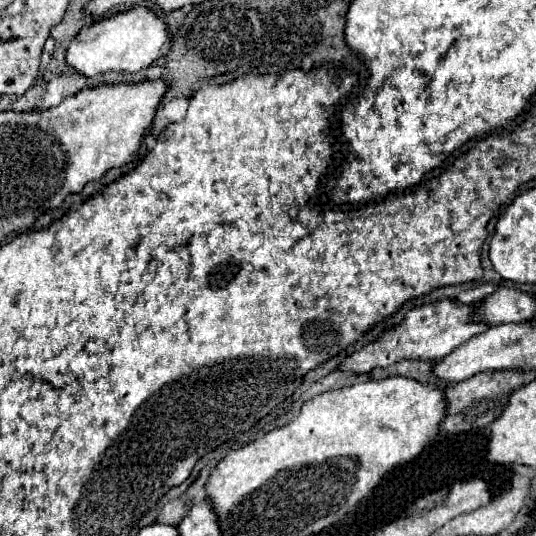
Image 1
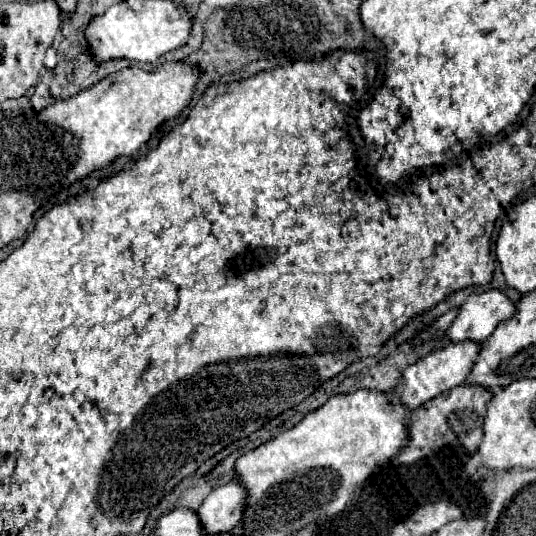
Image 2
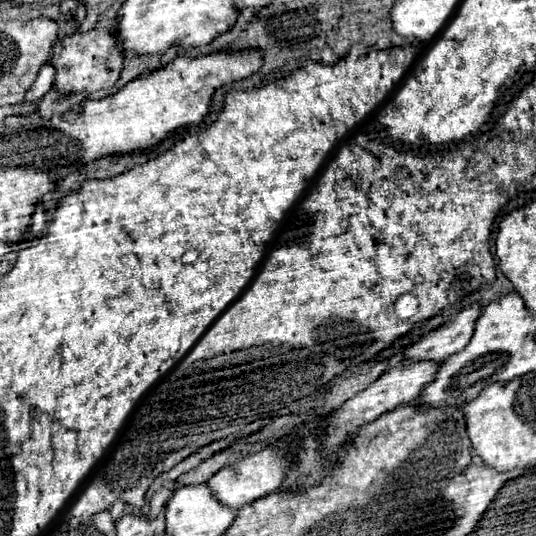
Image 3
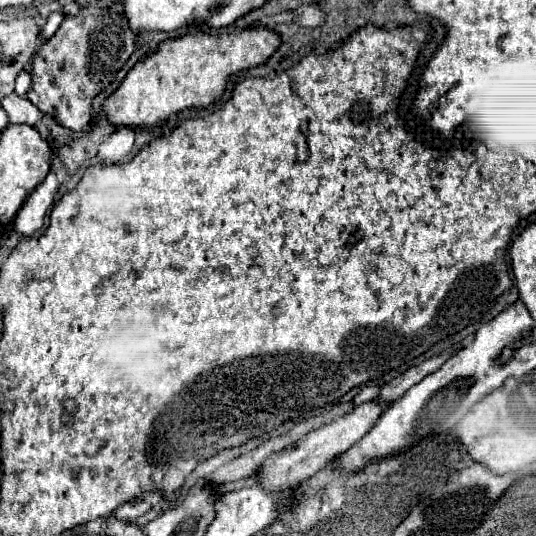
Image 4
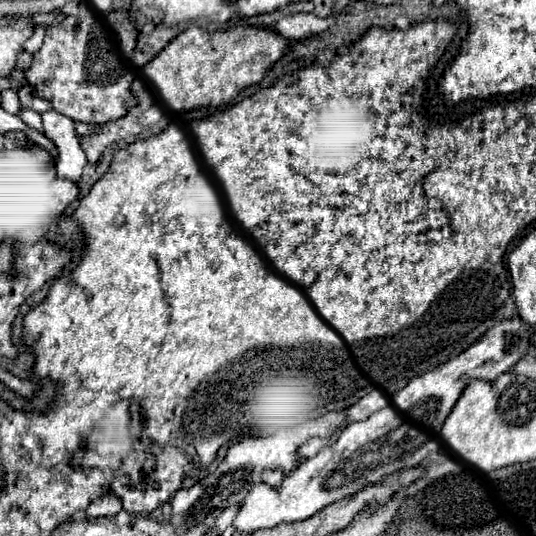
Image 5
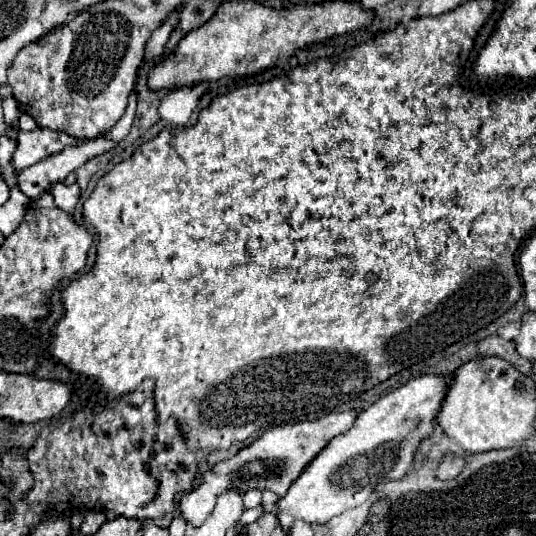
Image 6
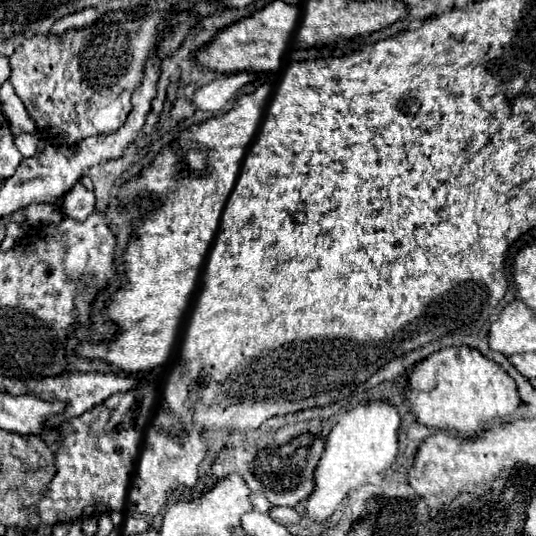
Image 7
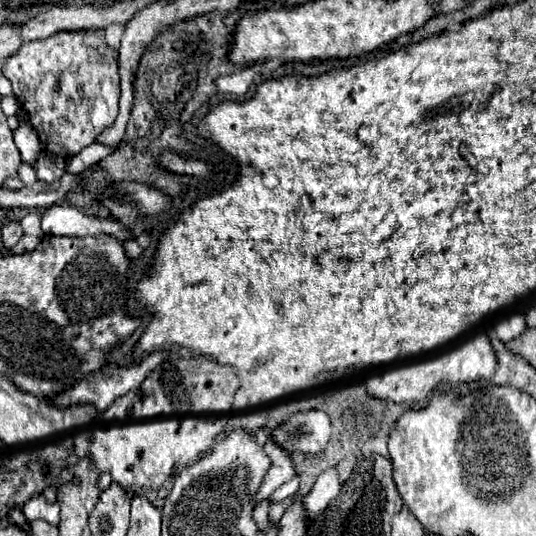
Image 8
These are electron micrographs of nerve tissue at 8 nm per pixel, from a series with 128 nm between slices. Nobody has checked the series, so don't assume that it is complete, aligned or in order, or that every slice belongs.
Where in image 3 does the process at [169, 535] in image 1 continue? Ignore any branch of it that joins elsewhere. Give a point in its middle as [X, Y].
[194, 519]

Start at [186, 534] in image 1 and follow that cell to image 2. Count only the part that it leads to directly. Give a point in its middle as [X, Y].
[223, 510]

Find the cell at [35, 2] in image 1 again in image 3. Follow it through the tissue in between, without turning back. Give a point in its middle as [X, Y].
[5, 54]

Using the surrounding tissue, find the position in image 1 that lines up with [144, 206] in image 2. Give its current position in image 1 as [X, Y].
[144, 206]

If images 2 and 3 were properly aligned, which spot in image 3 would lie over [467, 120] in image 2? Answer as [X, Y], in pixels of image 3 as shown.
[455, 110]

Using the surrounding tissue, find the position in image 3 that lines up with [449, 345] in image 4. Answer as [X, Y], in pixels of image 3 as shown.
[443, 340]

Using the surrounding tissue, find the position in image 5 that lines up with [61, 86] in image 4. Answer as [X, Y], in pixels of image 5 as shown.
[74, 76]

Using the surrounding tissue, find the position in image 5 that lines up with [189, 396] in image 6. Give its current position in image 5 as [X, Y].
[200, 387]

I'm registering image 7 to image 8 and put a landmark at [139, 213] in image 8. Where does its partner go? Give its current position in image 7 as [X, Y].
[142, 216]

